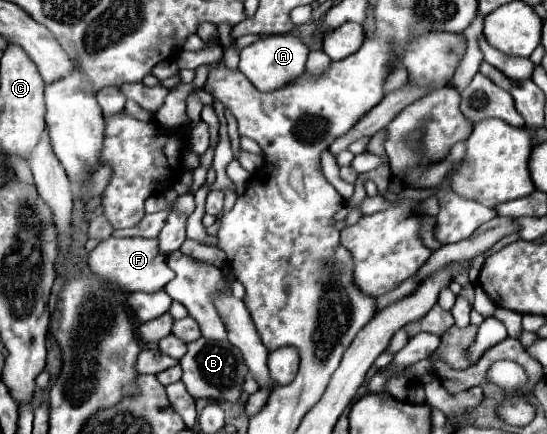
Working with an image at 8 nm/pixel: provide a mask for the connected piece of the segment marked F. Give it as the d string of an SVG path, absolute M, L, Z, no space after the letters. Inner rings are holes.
M112 236L100 242L88 254L88 264L94 270L94 274L128 294L162 290L174 278L174 272L168 268L166 260L168 256L160 252L158 238L114 238Z

